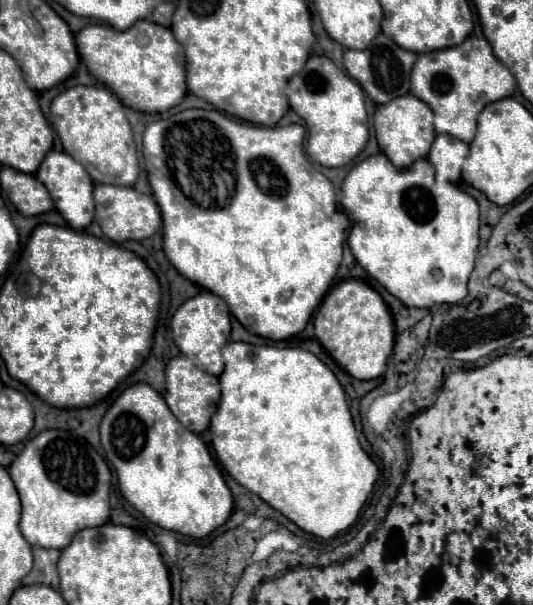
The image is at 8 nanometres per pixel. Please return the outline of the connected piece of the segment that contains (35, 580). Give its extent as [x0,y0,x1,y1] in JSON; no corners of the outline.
[23,548,61,588]

